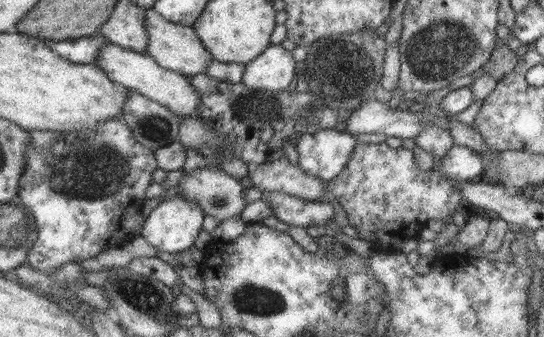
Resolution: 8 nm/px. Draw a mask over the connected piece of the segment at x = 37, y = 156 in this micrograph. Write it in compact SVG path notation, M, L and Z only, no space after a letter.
M108 118L86 131L25 131L30 143L17 179L16 203L25 207L34 218L36 237L26 250L25 258L34 269L47 274L60 264L72 262L74 258L94 257L139 234L137 225L141 226L145 220L141 215L144 190L153 182L150 174L157 166L154 152L135 142L123 121Z

